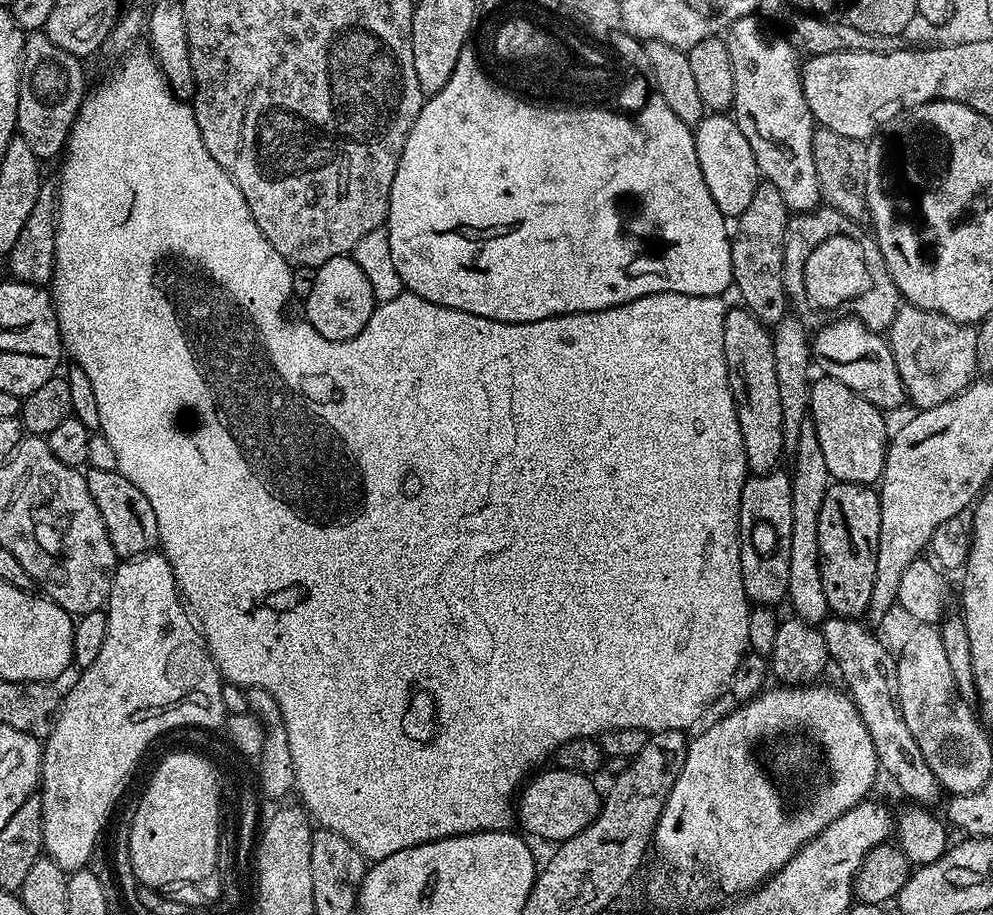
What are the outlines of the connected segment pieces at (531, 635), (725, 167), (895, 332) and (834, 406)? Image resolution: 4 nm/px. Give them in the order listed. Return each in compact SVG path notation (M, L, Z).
M133 50L133 51L131 51L131 52L129 52L129 53L127 53L127 55L125 55L125 56L124 56L124 57L123 57L123 59L121 59L121 60L120 60L120 61L119 61L119 63L117 63L117 64L120 64L120 63L121 63L121 64L120 64L120 65L118 65L118 66L117 66L117 68L116 68L116 69L114 69L114 70L113 70L113 72L112 72L112 77L110 77L110 78L109 78L109 80L108 80L108 81L106 81L106 82L105 82L105 84L104 84L104 85L102 85L102 86L101 86L101 88L100 88L100 89L98 89L98 90L97 90L97 92L94 92L94 93L92 93L92 91L91 91L91 92L90 92L90 93L89 93L89 94L88 94L88 95L87 95L87 98L86 98L86 99L85 99L85 101L84 101L84 107L83 107L83 109L82 109L82 111L80 111L80 113L78 113L78 114L77 114L77 115L76 115L76 122L75 122L75 125L74 125L74 127L73 127L73 129L72 129L72 131L71 131L71 133L70 133L70 135L69 135L69 138L68 138L68 143L67 143L67 144L65 144L65 146L64 146L64 150L63 150L63 153L62 153L62 161L63 161L63 160L64 160L64 166L63 166L63 167L62 167L62 168L61 168L61 170L60 170L60 176L59 176L59 175L58 175L58 187L59 187L59 189L60 189L60 210L59 210L59 212L57 212L57 214L56 214L56 270L55 270L55 272L53 272L53 274L52 274L52 282L51 282L51 285L50 285L50 288L51 288L51 292L50 292L50 295L51 295L51 297L52 297L52 303L53 303L53 304L55 304L55 305L56 305L56 316L57 316L57 317L58 317L58 318L59 318L59 319L60 319L60 335L61 335L61 337L62 337L62 348L63 348L63 351L64 351L64 352L65 352L65 353L67 353L67 355L68 355L68 352L69 352L69 354L70 354L70 355L72 355L72 356L73 356L73 358L74 358L74 359L76 359L76 360L73 360L73 361L74 361L74 364L75 364L75 367L77 367L77 368L81 368L81 369L82 369L82 371L84 371L84 373L85 373L85 374L86 374L86 378L90 378L90 386L94 386L94 398L95 398L95 400L96 400L96 401L97 401L97 402L98 402L98 414L99 414L99 415L100 415L100 426L99 426L99 431L100 431L100 432L101 432L101 433L103 433L103 432L104 432L104 440L105 440L105 442L106 442L106 443L108 443L108 444L109 444L109 446L110 446L110 447L112 447L112 456L113 456L113 458L114 458L114 459L116 459L116 464L115 464L115 463L114 463L114 468L115 468L115 471L117 471L117 472L120 472L120 473L122 473L122 475L124 475L124 476L125 476L125 477L126 477L126 478L130 478L130 482L134 482L134 486L138 486L138 490L142 490L142 494L146 494L146 498L147 498L147 499L148 499L148 500L149 500L149 502L150 502L150 507L151 507L151 508L153 508L153 510L154 510L154 518L158 518L158 534L159 534L159 535L160 535L160 543L159 543L159 547L160 547L160 548L161 548L161 549L162 549L162 554L163 554L163 556L164 556L164 557L165 557L165 558L166 558L166 559L167 559L167 560L168 560L168 561L169 561L169 562L170 562L170 566L171 566L171 567L172 567L172 569L173 569L173 570L174 570L174 578L175 578L175 579L176 579L176 586L177 586L177 589L178 589L178 591L179 591L179 593L180 593L180 595L181 595L181 597L182 597L182 599L183 599L183 601L184 601L184 603L185 603L185 605L187 605L187 607L188 607L188 608L189 608L189 609L190 609L190 612L191 612L191 615L192 615L192 616L193 616L193 617L194 617L194 620L195 620L195 623L196 623L196 624L197 624L197 625L198 625L198 627L199 627L199 629L200 629L200 631L201 631L201 633L202 633L202 635L203 635L203 638L204 638L204 640L205 640L205 642L206 642L206 643L208 643L208 649L209 649L209 650L210 650L210 654L211 654L211 655L212 655L212 657L213 657L213 658L214 658L214 662L215 662L215 663L216 663L216 668L217 668L217 669L218 669L218 670L219 670L219 672L220 672L220 674L221 674L221 677L223 677L223 679L224 679L224 680L225 680L225 681L227 681L227 683L229 683L229 684L237 684L237 685L240 685L240 687L242 687L242 688L243 688L243 689L247 689L247 688L252 688L252 687L262 687L262 688L265 688L265 689L266 689L266 690L268 690L268 691L269 691L269 692L270 692L270 694L272 694L272 695L273 695L273 698L274 698L274 699L276 699L276 700L277 700L277 704L278 704L278 706L279 706L279 707L280 707L280 710L281 710L281 716L282 716L282 718L283 718L283 719L284 719L284 726L285 726L285 728L286 728L286 734L287 734L287 735L288 735L288 736L289 736L289 748L290 748L290 758L292 758L292 759L293 759L293 770L294 770L294 772L295 772L295 785L294 785L294 788L295 788L295 791L296 791L296 792L298 792L298 791L300 791L300 796L301 796L301 798L302 798L302 799L304 799L304 801L302 801L302 804L303 804L303 807L304 807L304 808L305 808L305 809L306 809L306 811L307 811L307 813L308 813L308 815L309 815L309 817L311 817L311 819L312 819L312 820L313 820L313 821L315 821L315 823L316 823L316 824L317 824L317 825L319 825L319 827L322 827L322 828L329 828L329 830L330 830L330 831L332 831L332 832L337 832L337 833L338 833L338 834L342 834L342 838L346 838L346 839L347 839L347 840L349 840L349 842L351 842L351 843L352 843L352 844L353 844L353 846L354 846L354 847L355 847L355 848L356 848L356 849L357 849L357 850L359 850L359 852L361 852L361 854L363 854L363 855L364 855L364 858L365 858L365 861L368 861L368 862L375 862L375 861L378 861L378 860L381 860L381 859L382 859L382 858L386 858L386 857L387 857L387 856L389 856L389 855L390 855L390 854L398 854L398 850L406 850L406 849L407 849L407 848L409 848L409 847L410 847L410 846L418 846L418 845L419 845L419 844L425 844L425 843L426 843L426 842L430 842L430 841L431 841L431 840L441 840L441 839L442 839L442 838L450 838L450 837L451 837L451 836L461 836L461 835L462 835L462 834L470 834L470 833L471 833L471 832L494 832L494 831L497 831L497 830L504 830L504 829L507 829L507 828L508 828L508 827L509 827L509 824L508 824L508 819L510 819L510 818L511 818L511 816L512 816L512 819L513 819L513 816L514 816L514 804L513 804L513 800L514 800L514 797L515 797L515 796L516 796L516 795L517 795L517 793L519 793L519 791L520 791L520 789L521 789L521 787L522 787L522 785L523 785L523 784L524 784L524 783L525 783L525 780L526 780L526 777L527 777L527 776L528 776L528 775L529 775L529 773L531 773L531 772L532 772L532 771L533 771L533 770L536 770L536 769L539 769L539 768L540 768L540 767L541 767L541 765L543 765L543 764L544 764L544 763L545 763L545 761L544 761L544 762L543 762L543 760L544 760L544 759L546 759L546 758L547 758L547 756L548 756L548 759L549 759L549 757L551 757L551 756L552 756L552 755L553 755L553 754L554 754L554 753L556 753L556 751L557 751L557 750L558 750L558 746L562 746L562 745L563 745L563 744L565 744L565 743L566 743L566 742L570 742L570 741L571 741L571 740L573 740L573 739L574 739L574 738L582 738L582 737L583 737L583 736L590 736L590 737L593 737L593 738L596 738L596 737L599 737L599 735L600 735L600 733L601 733L601 732L608 732L608 731L609 731L609 730L610 730L610 729L612 729L612 728L640 728L640 729L642 729L642 731L643 731L643 732L646 732L646 733L651 733L651 732L652 732L652 731L653 731L653 730L656 730L656 729L659 729L659 730L674 730L674 729L675 729L675 728L677 728L677 727L678 727L678 726L677 726L677 723L676 723L676 722L680 722L680 721L676 721L676 720L696 720L696 719L698 719L698 718L699 718L699 716L700 716L700 712L704 712L704 711L706 711L706 710L707 710L707 708L708 708L708 704L712 704L712 703L714 703L714 702L715 702L715 700L716 700L716 696L720 696L720 695L722 695L722 694L723 694L723 692L724 692L724 695L725 695L725 692L726 692L726 689L727 689L727 688L728 688L728 687L729 687L729 685L731 685L731 683L732 683L732 679L733 679L733 678L734 678L734 670L738 670L738 662L739 662L739 661L740 661L740 658L741 658L741 655L742 655L742 650L744 650L744 649L747 649L747 648L748 648L748 613L749 613L749 611L750 611L750 604L749 604L749 601L748 601L748 600L747 600L747 599L744 599L744 598L742 598L742 593L743 593L743 591L744 591L744 587L743 587L743 586L742 586L742 566L741 566L741 565L740 565L740 499L741 499L741 498L742 498L742 486L743 486L743 485L744 485L744 482L745 482L745 480L747 480L747 479L748 479L748 477L749 477L749 475L750 475L750 473L749 473L749 471L748 471L748 463L747 463L747 462L746 462L746 458L745 458L745 457L744 457L744 456L743 456L743 455L744 455L744 443L743 443L743 442L742 442L742 430L741 430L741 429L740 429L740 427L739 427L739 426L738 426L738 414L737 414L737 413L736 413L736 403L735 403L735 402L734 402L734 398L733 398L733 397L732 397L732 391L731 391L731 390L730 390L730 378L729 378L729 377L728 377L728 367L727 367L727 366L726 366L726 354L725 354L725 353L724 353L724 314L725 314L725 311L726 311L726 304L723 304L723 303L724 303L724 302L725 302L725 301L724 301L724 300L723 300L723 299L721 299L721 297L718 297L718 296L687 296L687 295L686 295L686 294L674 294L674 293L673 293L673 292L659 292L659 293L658 293L658 294L650 294L650 295L649 295L649 296L643 296L643 297L642 297L642 298L638 298L638 299L637 299L637 300L631 300L631 301L630 301L630 302L626 302L626 303L625 303L625 304L619 304L619 305L618 305L618 306L614 306L614 307L613 307L613 308L607 308L607 309L606 309L606 310L602 310L602 311L601 311L601 312L579 312L579 313L578 313L578 314L570 314L570 315L569 315L569 316L555 316L555 317L554 317L554 318L546 318L546 319L545 319L545 320L539 320L539 321L538 321L538 322L534 322L534 323L533 323L533 324L517 324L517 325L515 325L515 324L507 324L507 323L506 323L506 322L498 322L498 321L497 321L497 320L482 320L482 319L479 319L479 318L478 318L478 317L477 317L477 316L475 316L475 315L474 315L474 314L466 314L466 313L465 313L465 312L454 312L454 311L451 311L451 310L446 310L446 309L445 309L445 308L443 308L443 307L442 307L442 306L438 306L438 305L437 305L437 304L428 304L428 303L427 303L427 302L426 302L426 298L422 298L422 297L421 297L421 296L413 296L413 295L411 295L411 294L402 294L402 295L401 295L401 296L399 296L399 298L397 298L397 299L396 299L396 301L395 301L395 302L393 302L393 303L390 303L390 304L381 304L381 305L379 305L379 308L378 308L378 310L377 310L377 311L375 311L375 312L373 312L373 313L372 313L372 323L371 323L371 325L370 325L370 326L369 326L369 327L367 327L367 328L365 328L365 329L364 329L364 331L363 331L363 333L362 333L362 334L361 334L361 335L359 335L359 336L357 336L357 337L356 337L356 339L355 339L355 341L354 341L354 342L333 342L333 341L330 341L330 340L327 340L327 339L326 339L326 338L322 338L322 337L321 337L321 336L318 336L318 335L316 335L316 332L315 332L315 330L314 330L314 329L312 329L312 328L309 328L309 327L308 327L308 325L307 325L307 323L304 323L304 322L300 322L300 324L288 324L288 320L287 320L287 318L286 318L286 317L284 317L284 296L286 296L286 298L288 298L288 297L291 297L291 296L292 296L292 273L291 273L291 271L288 271L288 270L286 270L286 265L285 265L285 263L284 263L284 259L283 259L283 258L282 258L282 254L278 254L278 250L274 250L274 246L270 246L270 242L266 242L266 238L265 238L265 237L264 237L264 235L263 235L263 234L262 234L262 230L258 230L258 226L257 226L257 225L256 225L256 224L253 224L253 223L252 223L252 215L251 215L251 214L250 214L250 210L249 210L249 209L248 209L248 208L245 208L245 206L244 206L244 199L243 199L243 198L242 198L242 194L241 194L241 193L240 193L240 192L238 192L238 191L237 191L237 190L236 190L236 187L235 187L235 186L234 186L234 182L233 182L233 181L232 181L232 179L231 179L231 178L230 178L230 177L228 177L228 175L227 175L227 174L226 174L226 170L222 170L222 169L221 169L221 168L220 168L220 167L219 167L219 166L218 166L218 162L214 162L214 161L213 161L213 160L212 160L212 159L211 159L211 158L210 158L210 154L209 154L209 153L208 153L208 152L206 152L206 151L205 151L205 150L204 150L204 143L203 143L203 142L202 142L202 138L201 138L201 137L200 137L200 135L198 135L198 133L197 133L197 130L196 130L196 119L195 119L195 118L194 118L194 114L193 114L193 113L192 113L192 106L191 106L191 103L188 103L188 102L185 102L185 101L183 101L183 100L181 100L181 99L180 99L180 97L179 97L179 96L177 96L177 95L176 95L176 93L175 93L175 92L173 92L173 90L172 90L172 87L171 87L171 86L170 86L170 85L169 85L169 84L168 84L168 80L167 80L167 78L165 78L165 76L164 76L164 71L162 71L162 69L160 69L160 66L159 66L159 64L157 64L157 63L156 63L156 58L155 58L155 56L153 56L153 55L152 55L152 53L151 53L151 51L148 51L148 50L144 50L144 52L140 52L140 51L141 51L141 50Z
M709 113L694 128L693 151L698 154L700 174L706 179L709 199L716 202L725 218L739 218L750 206L760 181L759 168L746 136L735 119L725 113Z
M907 302L901 303L896 311L894 322L886 330L886 339L894 354L894 366L902 378L902 386L907 399L916 403L917 409L933 408L950 398L954 398L972 383L977 375L977 329L971 324L959 324L937 312L922 310Z
M821 375L819 379L811 381L808 411L814 418L814 430L818 430L826 470L833 481L875 485L884 473L890 439L890 427L884 421L885 413L866 402L866 398L854 394L850 386L842 386L842 382L826 375Z

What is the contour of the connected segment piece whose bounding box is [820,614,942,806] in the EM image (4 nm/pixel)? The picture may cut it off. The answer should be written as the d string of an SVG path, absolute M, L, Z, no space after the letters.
M829 615L820 626L823 638L826 640L829 659L838 666L840 674L845 682L847 691L855 702L864 724L870 730L871 740L874 742L876 756L879 758L880 768L894 780L895 784L910 798L918 804L931 805L942 796L942 789L930 766L926 763L926 758L922 756L922 750L918 747L918 742L914 739L914 734L910 732L903 717L900 699L898 698L898 670L896 656L891 653L869 630L861 625L859 619L844 618L842 616Z

